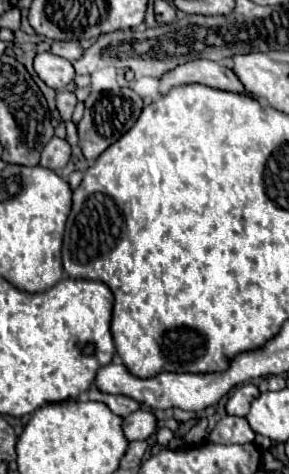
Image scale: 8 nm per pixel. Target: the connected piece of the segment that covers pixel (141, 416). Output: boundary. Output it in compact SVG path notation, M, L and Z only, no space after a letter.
M139 409L133 415L125 417L123 429L129 441L139 441L139 439L149 439L157 431L157 417L151 411Z

